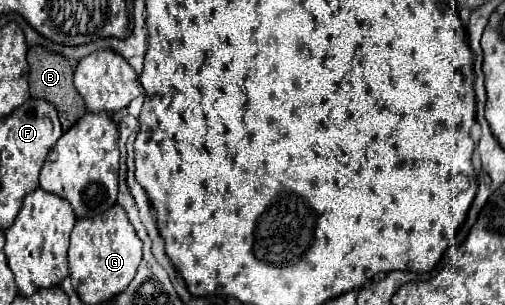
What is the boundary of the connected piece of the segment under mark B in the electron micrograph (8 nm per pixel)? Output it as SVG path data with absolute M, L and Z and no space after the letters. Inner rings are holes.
M34 46L34 48L28 50L28 66L30 66L28 82L30 82L32 98L44 98L50 104L54 104L56 110L58 110L58 118L60 118L62 130L66 132L80 116L86 114L86 106L84 106L78 90L72 84L72 72L74 72L72 66L68 64L68 60L62 54L48 52L42 46Z

